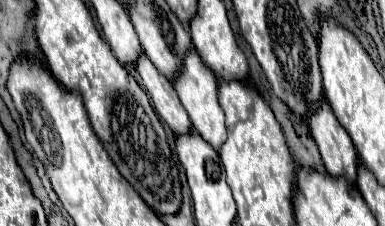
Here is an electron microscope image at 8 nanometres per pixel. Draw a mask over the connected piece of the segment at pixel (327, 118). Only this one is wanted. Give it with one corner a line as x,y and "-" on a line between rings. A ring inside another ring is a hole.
321,101
319,109
307,119
311,135
321,151
325,169
331,177
345,177
349,183
357,179
357,151
353,149
349,133
337,123
333,109

